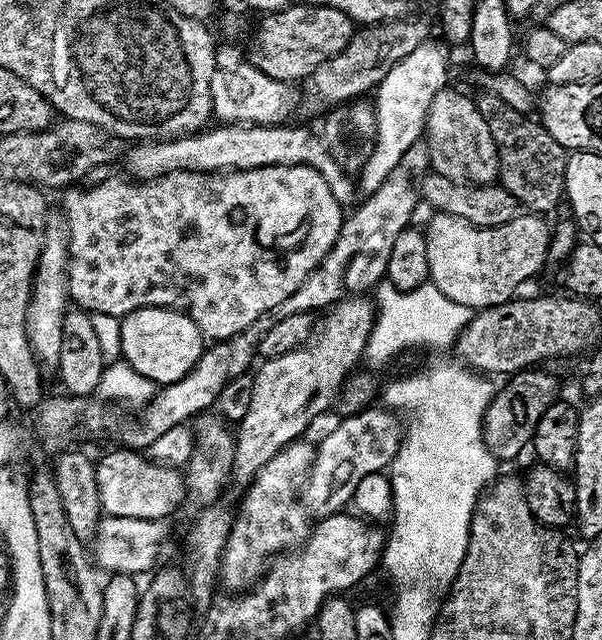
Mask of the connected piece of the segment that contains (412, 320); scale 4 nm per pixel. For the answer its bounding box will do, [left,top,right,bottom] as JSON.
[365,281,471,363]

